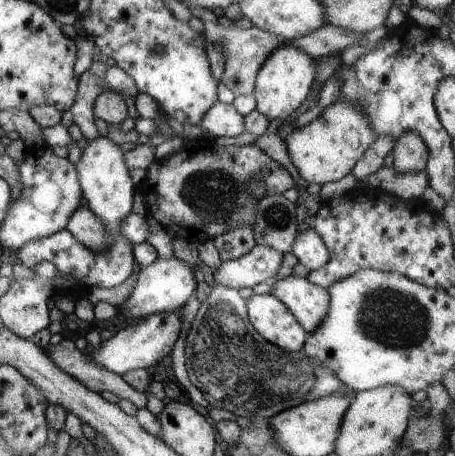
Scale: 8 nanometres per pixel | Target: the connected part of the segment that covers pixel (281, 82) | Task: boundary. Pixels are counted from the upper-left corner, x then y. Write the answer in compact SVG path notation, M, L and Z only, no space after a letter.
M291 42L277 46L259 68L252 91L256 97L256 109L267 114L270 121L293 113L311 93L312 83L316 79L315 60L310 53Z

